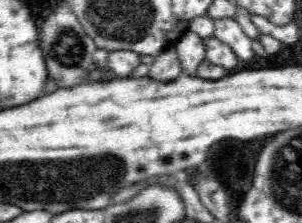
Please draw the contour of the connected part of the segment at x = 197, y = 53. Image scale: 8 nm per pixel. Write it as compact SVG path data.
M185 30L179 40L175 42L175 49L181 61L183 73L197 77L197 68L206 60L204 38L192 31Z

